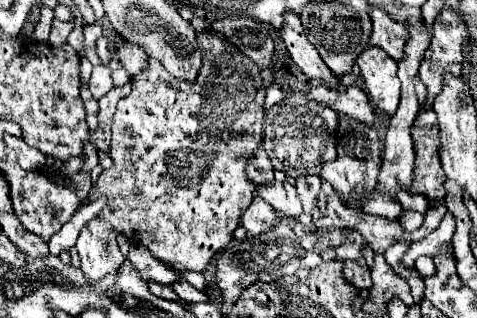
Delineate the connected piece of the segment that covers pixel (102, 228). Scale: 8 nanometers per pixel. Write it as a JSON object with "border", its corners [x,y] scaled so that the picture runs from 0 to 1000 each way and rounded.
{"border":[[[205,682],[168,726],[159,783],[172,821],[168,846],[184,890],[201,890],[222,865],[243,865],[260,827],[260,802],[243,770],[243,733]]]}

